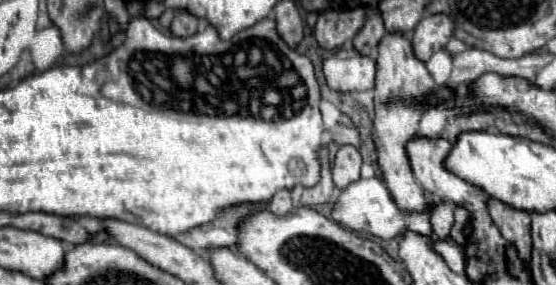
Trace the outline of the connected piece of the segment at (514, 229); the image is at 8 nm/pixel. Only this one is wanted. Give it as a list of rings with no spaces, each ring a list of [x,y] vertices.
[[[490,198],[488,202],[488,212],[502,232],[502,236],[516,244],[518,256],[524,262],[530,262],[530,250],[532,250],[532,240],[530,240],[530,214],[524,210],[516,210],[506,206],[504,202]]]

